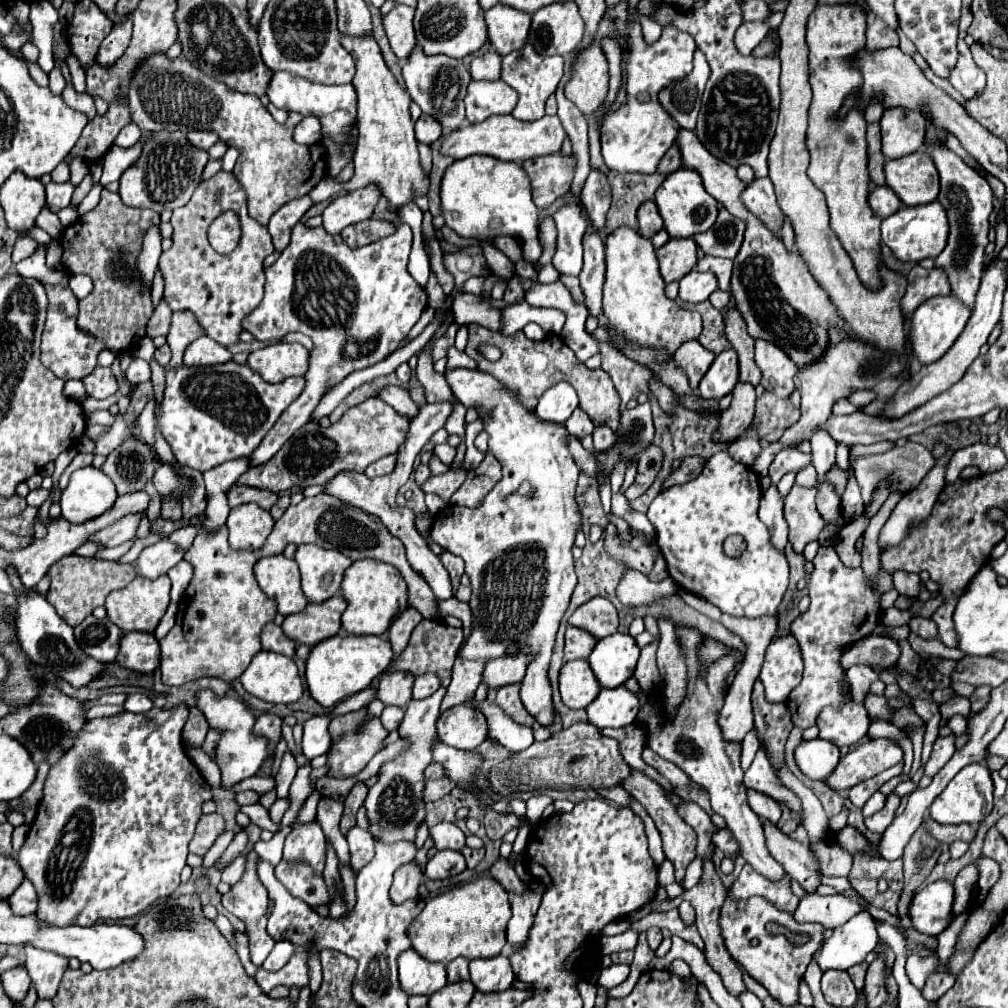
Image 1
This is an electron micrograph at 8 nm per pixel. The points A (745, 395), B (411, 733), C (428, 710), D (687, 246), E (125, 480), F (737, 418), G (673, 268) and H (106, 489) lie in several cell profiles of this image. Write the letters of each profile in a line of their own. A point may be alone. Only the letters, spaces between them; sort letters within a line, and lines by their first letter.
A F
B C
D G
E
H

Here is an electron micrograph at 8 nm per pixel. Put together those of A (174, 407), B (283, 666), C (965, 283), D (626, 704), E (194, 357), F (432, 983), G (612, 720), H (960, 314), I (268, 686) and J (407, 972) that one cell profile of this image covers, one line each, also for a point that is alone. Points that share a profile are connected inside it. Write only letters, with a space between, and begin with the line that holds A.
A
B I
C
D G
E
F J
H

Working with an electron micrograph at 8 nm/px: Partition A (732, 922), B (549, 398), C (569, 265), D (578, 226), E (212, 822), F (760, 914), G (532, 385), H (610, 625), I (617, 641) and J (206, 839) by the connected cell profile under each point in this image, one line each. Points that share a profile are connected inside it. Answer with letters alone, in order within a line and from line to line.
A F
B
C D
E J
G
H
I

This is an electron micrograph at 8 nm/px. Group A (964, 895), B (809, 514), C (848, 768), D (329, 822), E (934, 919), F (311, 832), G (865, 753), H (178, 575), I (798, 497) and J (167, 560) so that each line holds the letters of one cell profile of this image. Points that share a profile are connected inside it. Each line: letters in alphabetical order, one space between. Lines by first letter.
A
B I
C G
D
E
F
H
J

